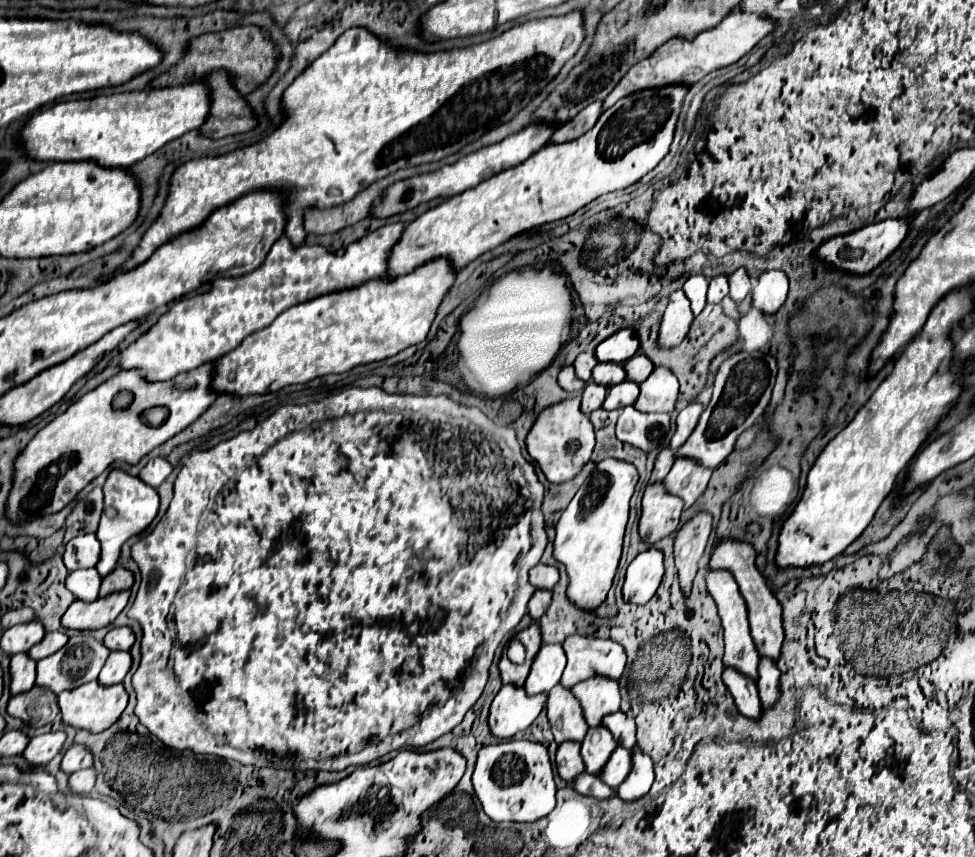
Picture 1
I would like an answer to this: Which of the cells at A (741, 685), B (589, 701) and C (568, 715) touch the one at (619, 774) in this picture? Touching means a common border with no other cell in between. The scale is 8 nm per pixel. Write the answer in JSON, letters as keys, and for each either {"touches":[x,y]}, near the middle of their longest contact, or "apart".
{"A":"apart","B":"apart","C":"apart"}

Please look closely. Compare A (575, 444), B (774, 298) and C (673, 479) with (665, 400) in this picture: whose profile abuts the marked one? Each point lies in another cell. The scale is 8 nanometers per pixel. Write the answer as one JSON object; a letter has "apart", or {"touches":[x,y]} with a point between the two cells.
{"A":"apart","B":"apart","C":"apart"}

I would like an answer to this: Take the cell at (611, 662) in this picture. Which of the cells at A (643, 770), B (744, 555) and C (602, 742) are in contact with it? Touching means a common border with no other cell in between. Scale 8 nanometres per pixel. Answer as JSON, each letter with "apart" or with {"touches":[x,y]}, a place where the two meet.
{"A":"apart","B":"apart","C":"apart"}

